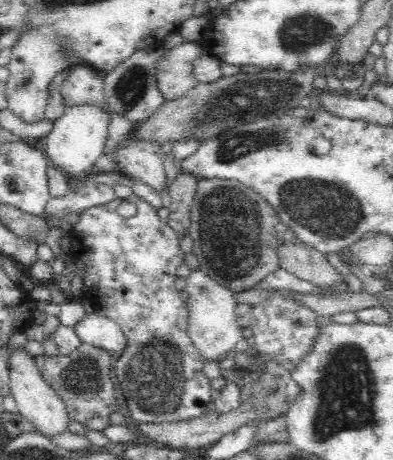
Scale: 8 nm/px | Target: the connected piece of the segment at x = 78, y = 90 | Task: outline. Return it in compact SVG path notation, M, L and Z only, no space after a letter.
M77 64L71 67L77 68L77 71L70 74L62 85L66 105L69 105L69 101L89 101L91 97L95 97L103 105L103 86L98 70L91 70L87 66Z

